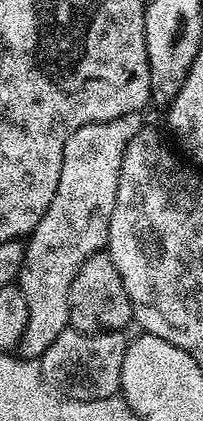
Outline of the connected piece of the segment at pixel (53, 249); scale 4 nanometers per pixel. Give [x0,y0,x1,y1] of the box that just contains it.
[19,114,143,360]

